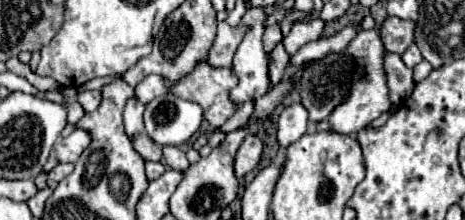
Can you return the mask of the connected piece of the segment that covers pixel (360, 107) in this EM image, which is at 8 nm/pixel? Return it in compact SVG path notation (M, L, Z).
M359 30L357 36L347 46L347 54L353 58L353 62L357 66L353 72L351 94L347 96L347 100L341 106L337 106L333 110L333 114L329 116L329 124L337 134L353 136L359 130L363 130L365 126L369 126L383 112L387 112L391 102L389 102L389 88L385 82L385 70L383 70L385 48L379 38L379 32L377 30Z

